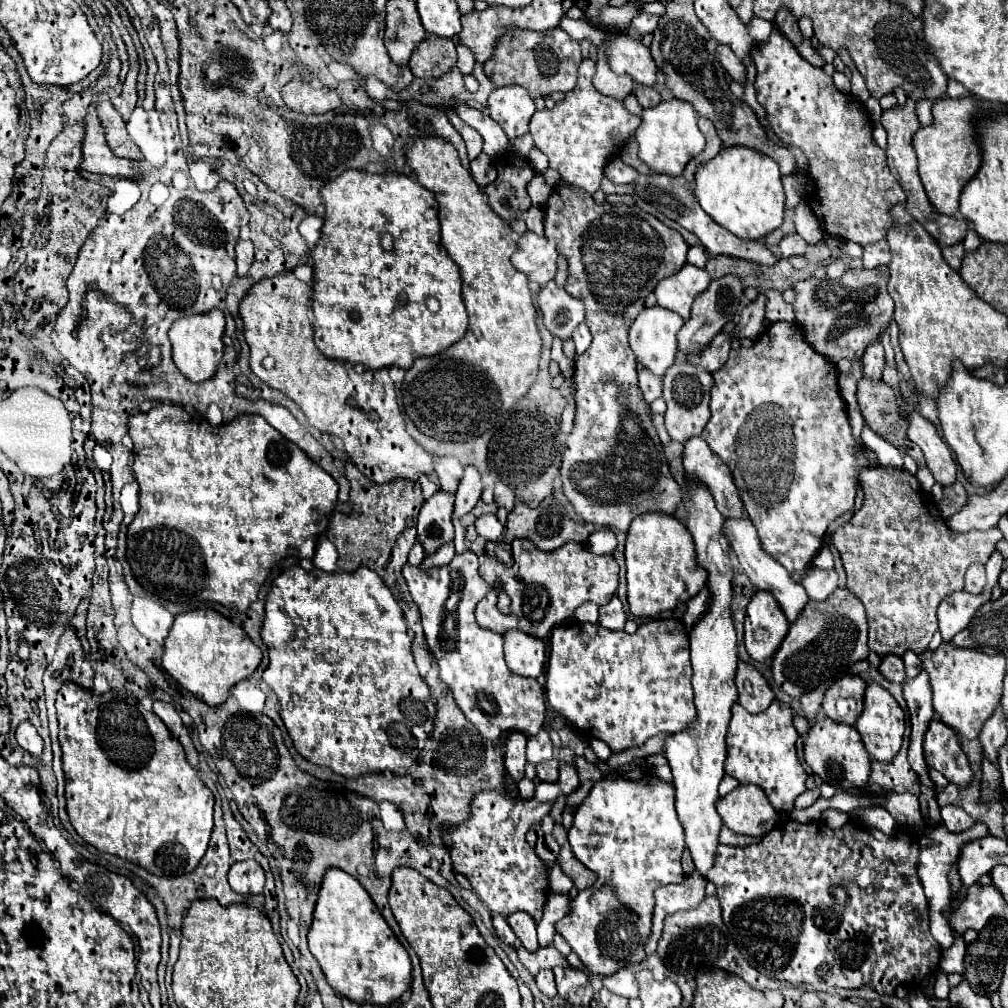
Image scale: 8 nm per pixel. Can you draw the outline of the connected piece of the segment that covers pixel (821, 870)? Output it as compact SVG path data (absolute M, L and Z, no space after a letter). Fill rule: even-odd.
M787 821L777 825L773 831L769 831L761 843L745 845L745 847L733 847L733 845L719 845L715 853L715 863L707 871L707 881L715 883L717 897L721 901L723 909L723 921L727 929L731 931L741 955L761 971L763 975L779 981L787 981L793 985L811 985L815 991L831 991L835 987L843 989L859 989L859 987L871 987L881 995L891 995L897 985L919 985L927 975L931 975L939 967L939 955L941 947L929 933L929 901L925 899L921 879L917 875L919 867L919 841L911 833L907 835L895 835L905 839L887 839L885 843L877 841L857 825L843 825L841 829L829 829L827 825L821 825L821 821L811 823L799 823L799 821Z

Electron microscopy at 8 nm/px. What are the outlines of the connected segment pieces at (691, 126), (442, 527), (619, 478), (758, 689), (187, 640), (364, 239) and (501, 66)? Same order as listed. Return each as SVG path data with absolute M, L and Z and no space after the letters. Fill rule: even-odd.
M679 99L661 101L659 105L641 111L641 125L639 131L635 131L635 139L639 145L639 157L651 171L681 175L687 161L703 151L705 137L697 127L697 119L699 115L695 115L695 109Z
M439 489L421 507L417 523L417 541L423 543L427 555L433 555L443 543L453 539L453 523L451 523L453 501L455 501L453 493Z
M559 185L547 201L545 235L557 241L557 251L563 253L569 263L565 289L585 303L585 323L593 335L591 347L575 361L573 381L577 385L577 415L573 433L567 437L567 451L563 455L563 493L587 523L625 533L629 523L639 513L661 511L671 515L683 501L681 487L669 473L661 441L651 423L651 409L637 387L637 359L629 349L627 331L635 317L645 309L645 297L655 289L655 283L677 273L687 263L689 245L681 233L663 225L639 207L609 203L597 205L589 193L569 185Z
M737 663L735 685L739 691L739 705L751 713L763 713L775 699L763 675L749 663Z
M213 609L179 613L165 639L163 669L187 691L207 705L221 705L235 683L253 675L261 663L261 649L249 639L241 625L235 625Z
M349 169L349 171L343 171L343 175L339 175L331 183L327 183L321 189L321 197L323 197L323 203L325 203L325 225L323 225L321 239L313 247L311 303L314 342L319 347L319 351L329 359L343 359L343 361L349 361L349 363L361 363L367 369L381 369L381 367L391 367L391 365L401 367L401 369L409 369L415 359L437 355L443 349L447 349L449 345L453 345L455 341L459 341L465 335L465 329L467 329L467 313L465 313L465 305L463 305L463 299L461 299L461 275L459 275L459 267L449 257L447 249L441 247L441 243L439 243L441 241L439 239L441 227L439 227L439 221L437 221L437 203L435 203L431 191L427 191L417 181L413 181L405 175L399 175L399 173L379 175L379 173ZM385 231L395 237L393 251L385 251L379 245L379 237Z
M511 27L495 45L493 55L483 63L485 75L495 87L519 85L525 87L533 97L549 95L555 91L569 93L577 83L577 67L583 61L581 47L563 29L551 31L523 31Z

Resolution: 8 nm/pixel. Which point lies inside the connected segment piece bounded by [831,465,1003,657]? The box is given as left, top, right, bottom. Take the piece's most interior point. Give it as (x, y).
(901, 559)

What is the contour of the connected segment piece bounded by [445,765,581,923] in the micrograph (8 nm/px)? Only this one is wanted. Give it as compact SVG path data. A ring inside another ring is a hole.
M561 765L561 779L557 783L539 783L531 801L523 801L521 797L511 799L499 791L483 791L471 801L471 819L447 831L445 839L451 847L455 873L471 881L473 891L489 905L491 913L509 915L525 911L535 923L541 921L543 905L549 895L547 867L525 841L525 835L551 811L557 797L571 795L579 785L577 771L571 765Z

